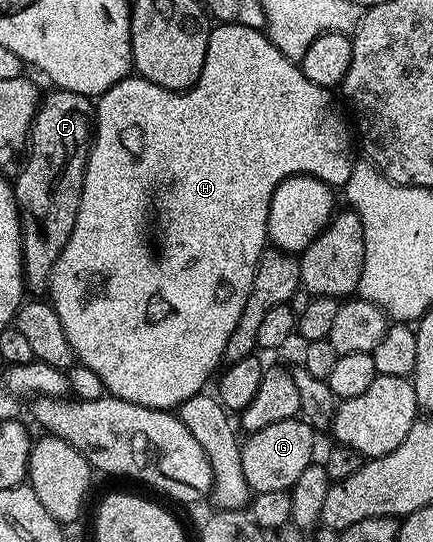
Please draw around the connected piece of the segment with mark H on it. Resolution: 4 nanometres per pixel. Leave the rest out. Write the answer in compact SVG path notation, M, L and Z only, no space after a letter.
M219 23L209 35L205 67L199 81L191 88L182 91L166 89L157 83L149 83L141 76L128 75L98 98L93 109L93 140L87 154L87 170L83 176L77 219L69 235L69 243L65 243L51 272L49 303L57 311L61 327L65 327L65 335L69 335L78 364L96 372L110 396L150 409L169 411L208 388L207 380L211 372L213 377L220 368L225 343L229 343L229 335L233 335L233 327L237 327L237 319L241 319L245 299L249 299L249 291L253 287L257 263L269 245L267 224L273 191L286 177L300 175L315 177L332 187L343 187L355 165L356 158L351 157L353 133L347 130L347 121L339 114L331 93L330 88L305 79L302 68L285 56L266 32L253 27Z

